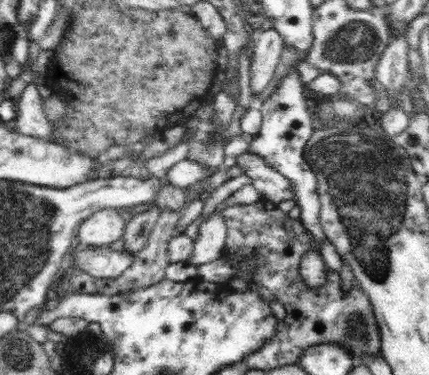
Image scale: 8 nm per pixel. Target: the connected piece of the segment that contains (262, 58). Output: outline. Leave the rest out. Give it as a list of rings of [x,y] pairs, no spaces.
[[[274,28],[264,32],[258,29],[249,31],[253,44],[253,56],[249,67],[250,88],[253,94],[257,95],[274,78],[285,44]]]

